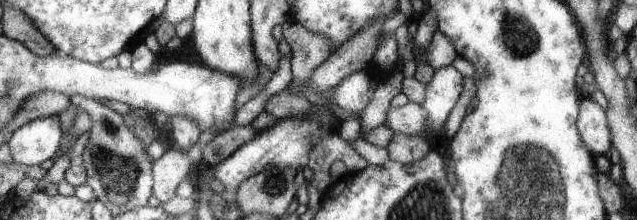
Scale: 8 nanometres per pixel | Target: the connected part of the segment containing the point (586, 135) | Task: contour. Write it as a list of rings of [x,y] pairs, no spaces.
[[[596,96],[583,97],[581,116],[578,117],[578,129],[582,133],[582,141],[589,148],[594,157],[608,155],[613,141],[610,141],[609,121],[606,121],[604,107],[594,103]]]

